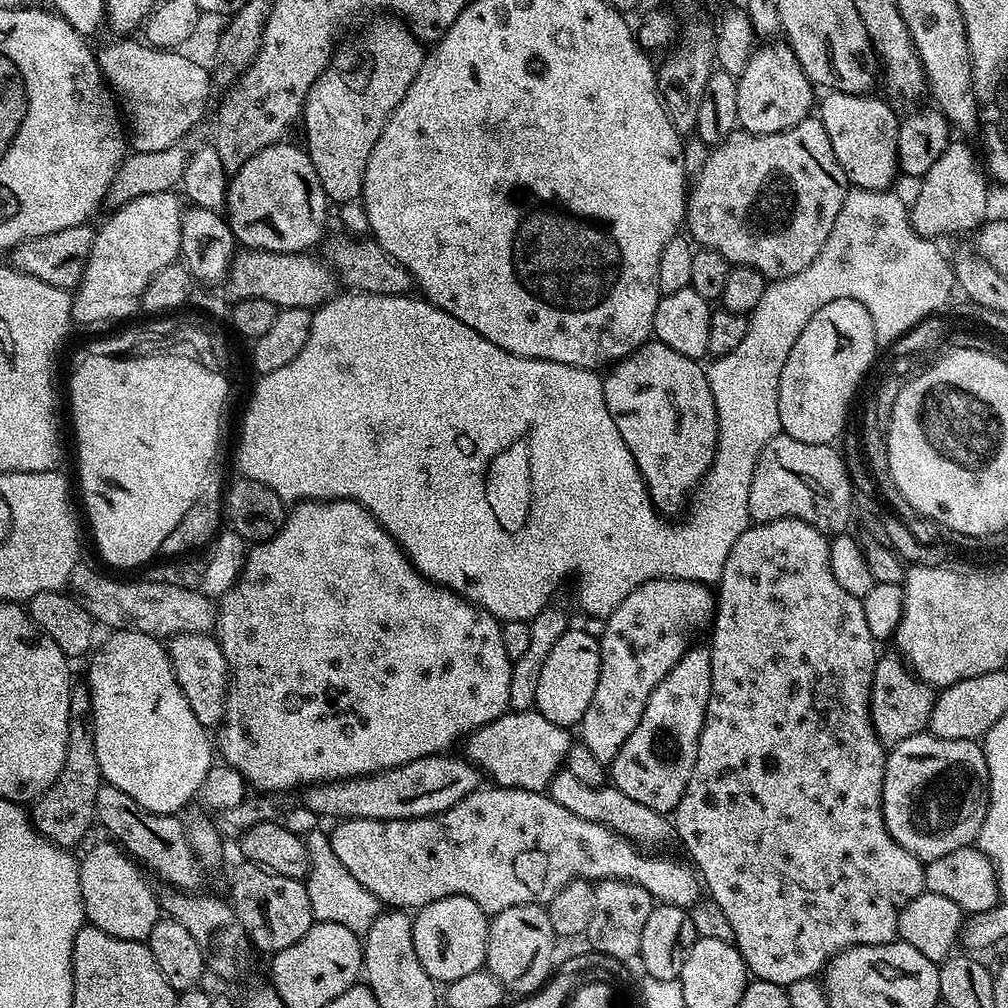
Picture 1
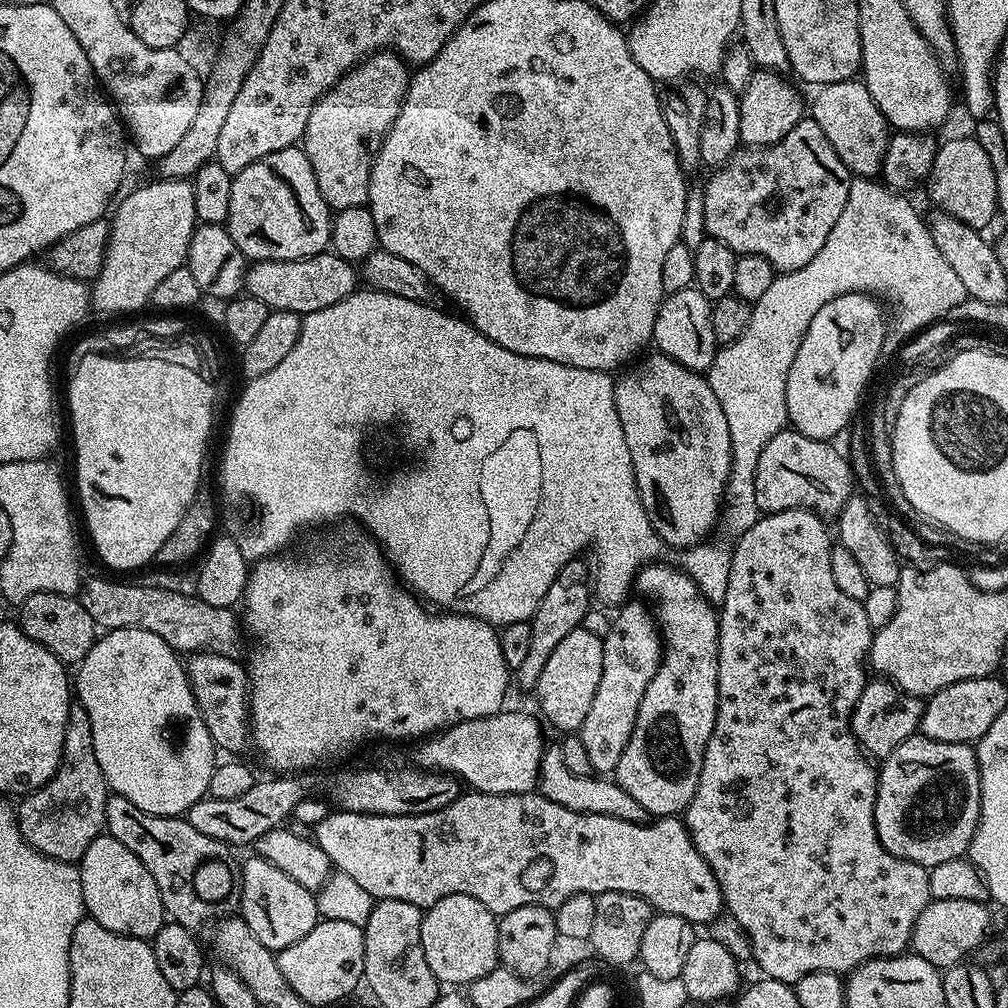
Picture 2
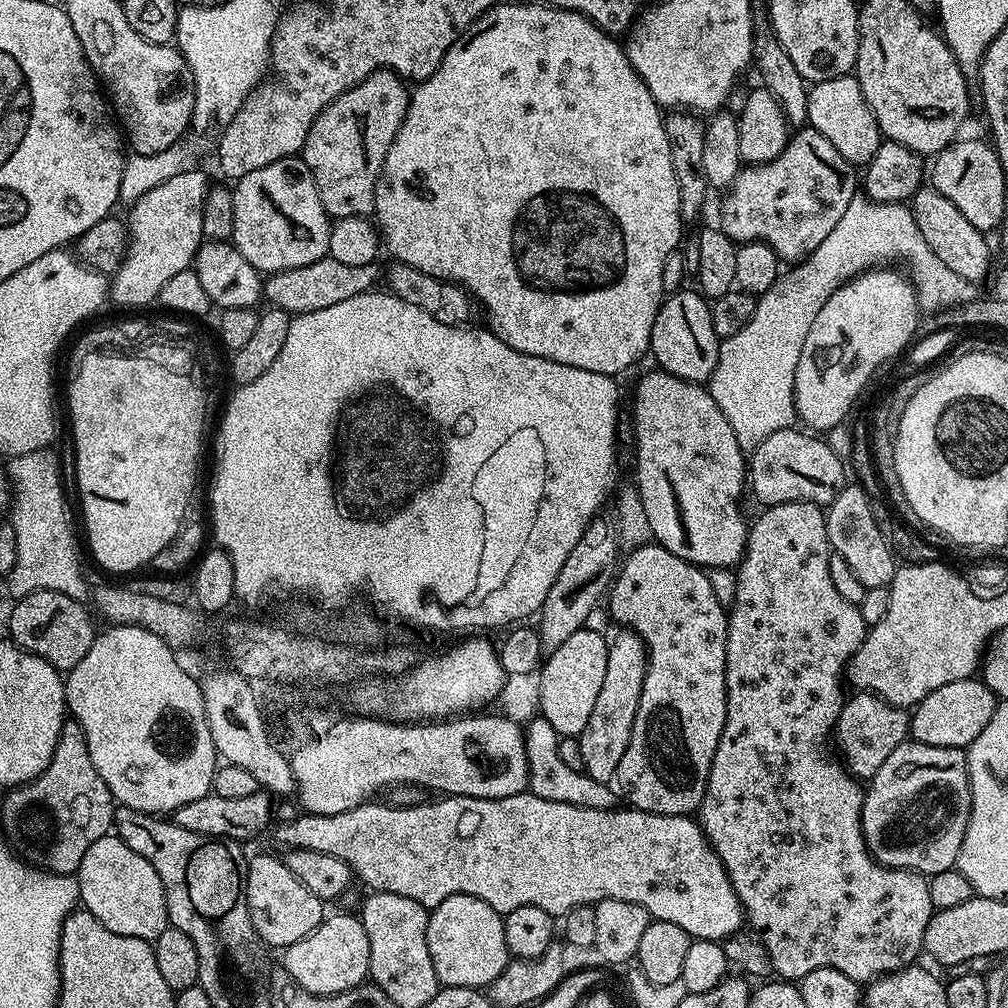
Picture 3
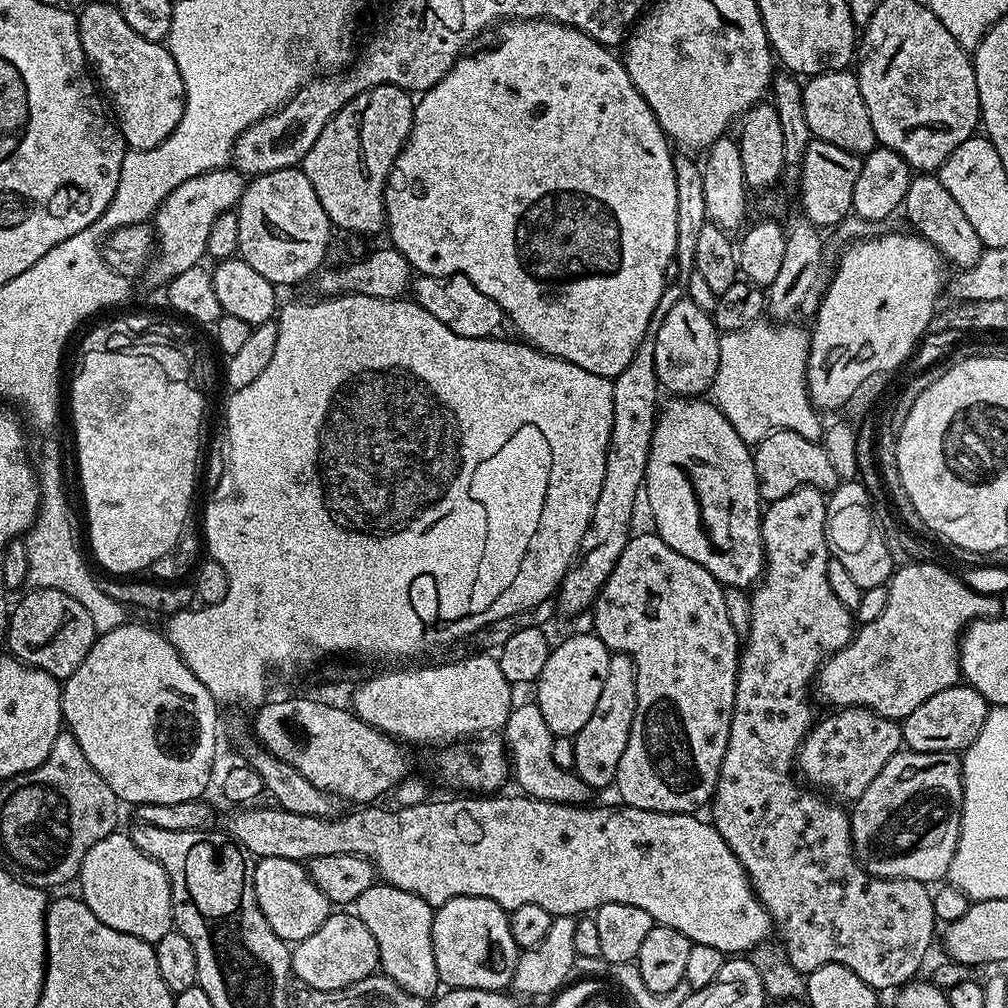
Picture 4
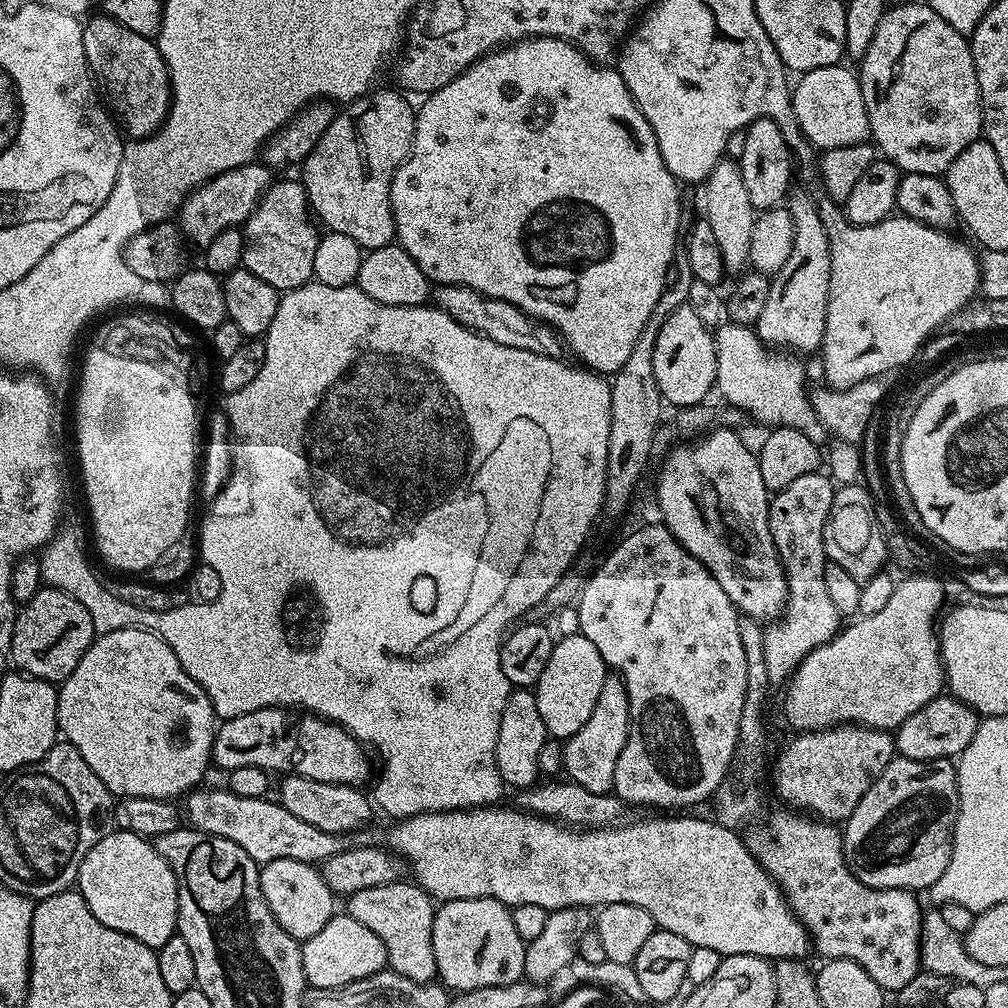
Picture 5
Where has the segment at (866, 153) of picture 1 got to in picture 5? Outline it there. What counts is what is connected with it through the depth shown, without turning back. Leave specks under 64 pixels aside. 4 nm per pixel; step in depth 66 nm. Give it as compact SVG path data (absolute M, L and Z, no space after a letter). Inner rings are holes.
M843 63L834 66L822 66L818 70L810 70L795 81L792 93L792 109L798 118L798 126L802 134L817 150L827 150L830 148L845 148L855 144L865 143L869 139L868 131L868 111L866 102L862 98L862 86L860 85L859 75L848 68L844 68Z

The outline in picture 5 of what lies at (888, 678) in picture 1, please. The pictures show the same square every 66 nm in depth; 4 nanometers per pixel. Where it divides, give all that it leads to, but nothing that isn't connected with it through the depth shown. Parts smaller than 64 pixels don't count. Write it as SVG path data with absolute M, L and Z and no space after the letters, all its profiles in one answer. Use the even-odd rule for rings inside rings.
M835 724L832 728L823 728L817 732L802 732L793 735L793 740L785 746L780 752L780 757L776 760L776 765L772 764L770 768L770 776L772 772L772 784L776 787L776 796L781 800L781 805L787 806L789 809L795 810L801 814L807 814L818 820L827 820L829 822L843 822L850 818L850 814L854 814L854 806L858 806L858 802L862 798L862 794L866 794L866 790L870 790L870 786L878 778L878 774L882 774L882 770L886 770L888 763L897 755L896 741L891 731L882 728L866 728L862 724Z

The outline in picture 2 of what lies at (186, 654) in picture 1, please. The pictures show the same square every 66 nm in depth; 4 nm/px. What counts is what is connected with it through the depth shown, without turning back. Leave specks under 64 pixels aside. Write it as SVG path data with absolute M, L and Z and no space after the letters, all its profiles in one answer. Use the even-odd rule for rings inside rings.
M194 652L187 657L186 671L213 744L217 749L225 748L228 754L240 754L250 744L250 685L245 665L217 652Z

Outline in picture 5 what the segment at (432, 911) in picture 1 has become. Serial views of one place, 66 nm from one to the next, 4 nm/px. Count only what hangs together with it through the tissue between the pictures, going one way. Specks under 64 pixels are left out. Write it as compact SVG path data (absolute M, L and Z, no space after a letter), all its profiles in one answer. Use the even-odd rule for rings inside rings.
M490 898L445 900L435 909L432 937L439 983L453 993L469 992L486 986L506 986L524 976L526 941L518 938L518 929L514 927L514 918L507 904Z

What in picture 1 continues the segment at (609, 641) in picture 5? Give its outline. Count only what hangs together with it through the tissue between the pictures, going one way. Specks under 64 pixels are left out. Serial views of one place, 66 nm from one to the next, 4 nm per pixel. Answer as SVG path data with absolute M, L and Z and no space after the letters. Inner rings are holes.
M692 646L670 674L654 686L646 710L642 710L642 718L638 718L638 726L634 726L634 734L622 742L622 750L618 750L611 762L611 787L622 790L622 794L634 798L634 802L642 802L642 806L650 806L655 812L671 814L676 811L698 758L698 738L710 702L711 669L711 651L707 647Z

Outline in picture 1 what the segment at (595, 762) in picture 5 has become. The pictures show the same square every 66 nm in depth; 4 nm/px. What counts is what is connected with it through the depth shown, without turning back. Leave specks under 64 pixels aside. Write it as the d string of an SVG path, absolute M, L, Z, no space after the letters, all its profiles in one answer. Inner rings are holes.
M661 578L659 580L647 580L642 586L638 586L630 593L614 611L603 621L604 633L599 633L600 641L600 673L598 674L598 690L594 690L594 698L590 698L590 706L586 706L586 714L580 719L578 725L579 743L587 746L594 753L594 758L598 758L598 762L602 762L605 766L611 765L612 760L618 754L618 750L622 750L622 742L626 742L626 738L630 738L630 734L634 734L634 726L638 726L638 718L642 718L642 710L646 710L646 702L650 698L650 694L654 690L654 686L658 686L658 682L662 682L662 678L666 678L666 674L670 674L670 670L674 668L677 662L684 657L685 652L690 647L692 632L696 632L699 628L707 629L711 625L716 614L716 592L709 585L700 584L697 580L677 580L675 578Z

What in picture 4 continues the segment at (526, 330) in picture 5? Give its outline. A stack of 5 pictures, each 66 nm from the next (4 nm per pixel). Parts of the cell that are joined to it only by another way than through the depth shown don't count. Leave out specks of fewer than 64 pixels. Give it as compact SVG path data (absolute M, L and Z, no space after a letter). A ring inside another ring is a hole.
M417 275L410 285L410 296L415 304L422 306L442 326L454 330L462 338L482 338L490 340L505 335L506 317L502 306L494 302L494 298L486 298L474 282L465 276L421 276Z

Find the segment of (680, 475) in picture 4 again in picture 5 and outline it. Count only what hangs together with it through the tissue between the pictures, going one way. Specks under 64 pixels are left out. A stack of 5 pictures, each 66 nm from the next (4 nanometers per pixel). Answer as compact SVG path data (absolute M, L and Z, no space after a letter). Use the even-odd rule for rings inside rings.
M728 426L713 427L699 442L684 442L681 444L684 444L681 448L673 447L663 457L663 460L665 459L664 465L661 466L660 477L656 480L656 500L660 503L661 517L659 516L659 519L662 521L664 527L670 530L670 534L674 534L674 538L680 545L691 556L698 558L698 562L702 562L706 566L706 570L710 570L710 574L714 574L718 586L722 586L722 590L726 590L726 594L733 606L736 607L737 612L749 616L751 620L757 622L771 622L775 620L784 611L785 604L788 603L788 587L786 586L786 578L784 577L784 567L778 558L778 550L774 546L774 538L770 538L770 518L768 517L770 489L766 486L766 482L762 482L762 470L760 469L760 461L757 453L753 449L751 452L740 441L740 436L736 433L736 430Z

